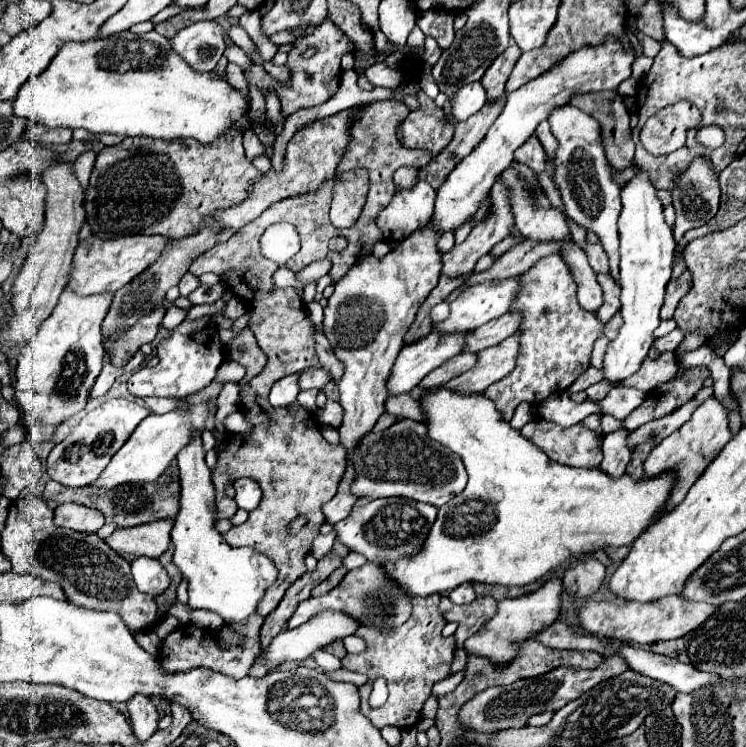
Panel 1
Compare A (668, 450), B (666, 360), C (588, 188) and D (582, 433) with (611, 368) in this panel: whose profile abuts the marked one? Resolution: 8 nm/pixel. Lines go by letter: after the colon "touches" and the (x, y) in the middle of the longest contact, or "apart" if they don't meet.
A: apart
B: touches (634, 373)
C: touches (618, 233)
D: apart

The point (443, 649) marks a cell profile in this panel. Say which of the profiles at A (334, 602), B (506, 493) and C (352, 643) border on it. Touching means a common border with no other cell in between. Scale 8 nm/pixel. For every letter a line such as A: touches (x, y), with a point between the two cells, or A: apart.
A: touches (402, 623)
B: touches (427, 595)
C: touches (357, 652)

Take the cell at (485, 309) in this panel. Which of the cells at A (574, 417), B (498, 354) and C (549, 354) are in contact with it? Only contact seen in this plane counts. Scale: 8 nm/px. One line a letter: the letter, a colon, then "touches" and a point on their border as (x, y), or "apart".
A: apart
B: apart
C: touches (517, 294)

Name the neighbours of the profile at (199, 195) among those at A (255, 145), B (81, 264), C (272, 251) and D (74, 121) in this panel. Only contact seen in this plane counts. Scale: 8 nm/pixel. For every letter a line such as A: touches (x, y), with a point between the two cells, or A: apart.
A: touches (244, 150)
B: touches (133, 234)
C: apart
D: touches (185, 138)

